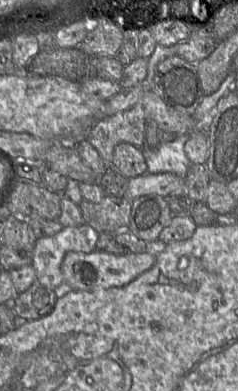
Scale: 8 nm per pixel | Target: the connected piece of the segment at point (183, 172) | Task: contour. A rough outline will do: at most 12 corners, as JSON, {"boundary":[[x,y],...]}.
{"boundary":[[189,135],[155,148],[142,148],[147,172],[186,178]]}

